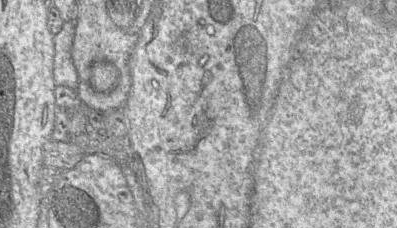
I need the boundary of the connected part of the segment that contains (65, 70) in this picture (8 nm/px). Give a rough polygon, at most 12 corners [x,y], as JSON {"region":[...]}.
{"region":[[75,22],[53,36],[56,86],[76,90],[79,78],[71,56]]}

